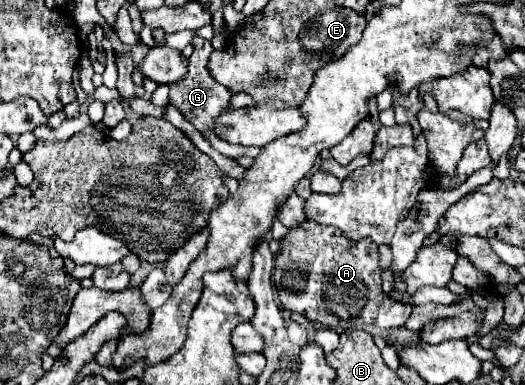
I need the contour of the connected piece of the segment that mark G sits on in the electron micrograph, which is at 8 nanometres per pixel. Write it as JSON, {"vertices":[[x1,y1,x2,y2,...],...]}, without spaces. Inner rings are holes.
{"vertices":[[194,37,192,43,194,43,194,53,190,55,188,75,184,75,184,79,168,85,170,87,170,105,174,105,184,115,184,119,190,121,200,133,206,129,216,133,216,117,230,109,232,91,228,87,222,87,208,71,208,57,214,51,212,43,202,37]]}

